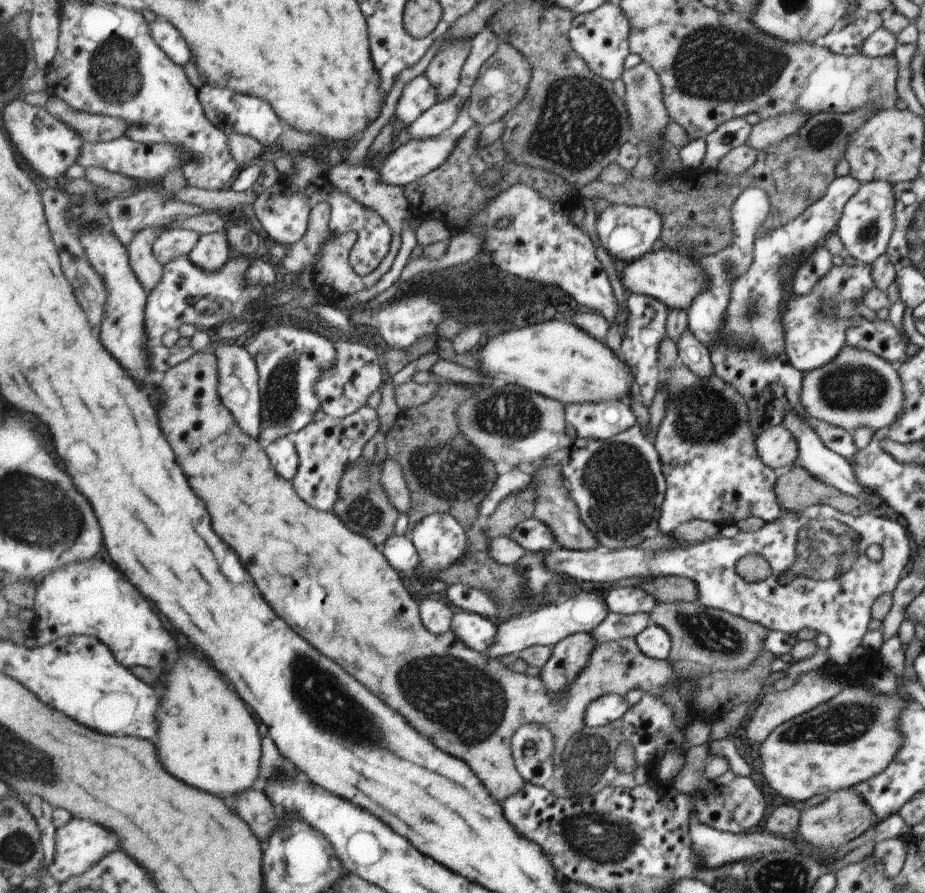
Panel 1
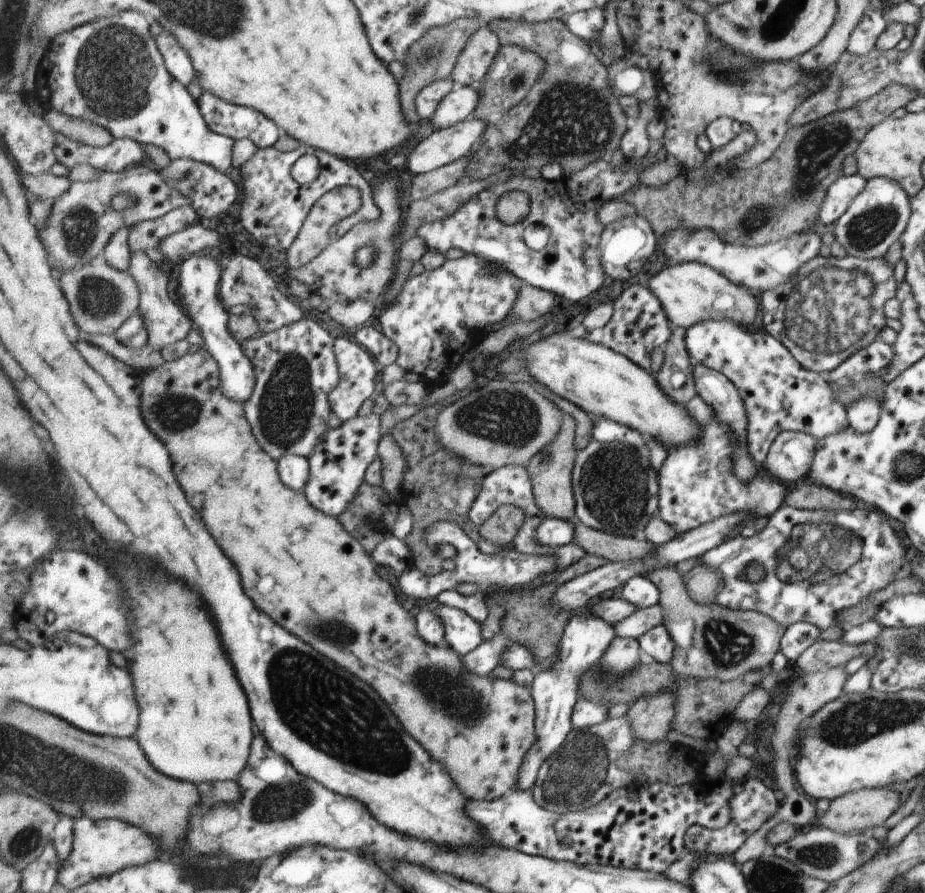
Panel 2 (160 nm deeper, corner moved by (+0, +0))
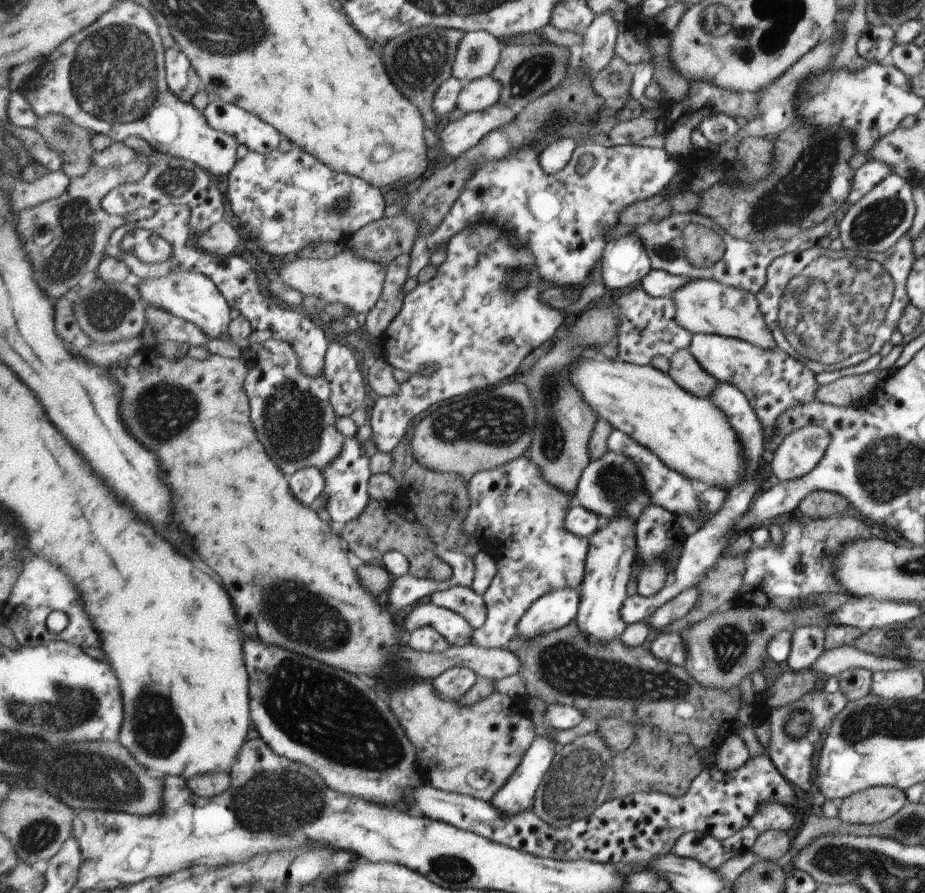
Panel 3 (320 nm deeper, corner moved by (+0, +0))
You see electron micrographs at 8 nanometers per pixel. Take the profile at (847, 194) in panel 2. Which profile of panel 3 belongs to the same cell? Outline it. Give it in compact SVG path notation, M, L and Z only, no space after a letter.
M871 158L865 161L859 168L856 168L852 187L847 198L850 206L856 203L864 194L871 191L873 186L891 173L891 166L883 164L880 160Z

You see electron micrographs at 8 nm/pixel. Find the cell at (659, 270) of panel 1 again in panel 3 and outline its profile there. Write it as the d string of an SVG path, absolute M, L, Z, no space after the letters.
M701 278L688 280L688 283L676 290L671 298L676 306L676 321L692 334L731 337L765 350L774 347L773 338L766 327L767 322L753 293L721 285L709 278Z

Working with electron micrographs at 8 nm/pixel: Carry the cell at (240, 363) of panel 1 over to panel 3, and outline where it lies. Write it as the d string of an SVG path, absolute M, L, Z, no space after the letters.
M175 271L171 274L154 279L135 279L135 286L139 286L141 298L148 306L153 305L158 309L165 309L167 312L181 317L183 320L195 323L200 326L211 339L228 338L228 328L231 324L231 306L223 296L220 288L208 276L199 271Z

